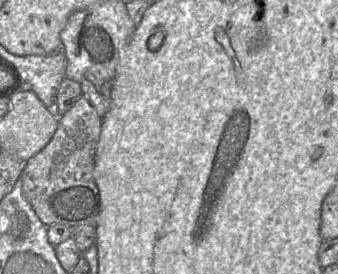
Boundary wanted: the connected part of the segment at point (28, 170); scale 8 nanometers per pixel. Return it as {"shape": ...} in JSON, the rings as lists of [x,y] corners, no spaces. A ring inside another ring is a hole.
{"shape":[[[82,96],[62,116],[58,118],[57,129],[50,142],[26,162],[21,175],[23,195],[38,218],[47,227],[63,224],[68,228],[81,225],[96,225],[100,208],[99,190],[94,181],[95,151],[100,137],[102,118],[90,102]]]}

